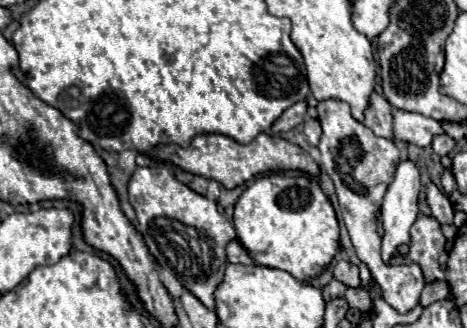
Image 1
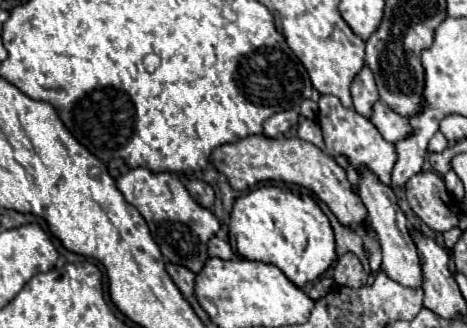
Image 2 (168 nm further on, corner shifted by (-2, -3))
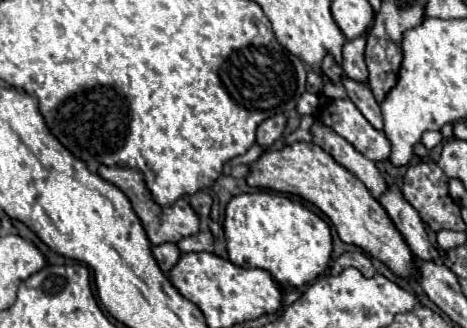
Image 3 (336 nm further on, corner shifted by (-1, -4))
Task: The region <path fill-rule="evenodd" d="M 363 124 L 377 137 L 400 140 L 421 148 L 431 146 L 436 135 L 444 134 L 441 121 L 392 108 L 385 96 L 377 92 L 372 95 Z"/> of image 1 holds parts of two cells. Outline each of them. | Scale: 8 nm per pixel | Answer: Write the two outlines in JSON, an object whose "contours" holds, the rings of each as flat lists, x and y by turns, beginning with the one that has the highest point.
{"contours":[[[375,92,371,98,371,104,365,112,363,124,366,125,374,135,395,141,393,133,392,107,385,96]],[[392,108,393,133,396,140,418,147,429,147,436,135,443,135,442,122,425,117,420,113,397,110]]]}

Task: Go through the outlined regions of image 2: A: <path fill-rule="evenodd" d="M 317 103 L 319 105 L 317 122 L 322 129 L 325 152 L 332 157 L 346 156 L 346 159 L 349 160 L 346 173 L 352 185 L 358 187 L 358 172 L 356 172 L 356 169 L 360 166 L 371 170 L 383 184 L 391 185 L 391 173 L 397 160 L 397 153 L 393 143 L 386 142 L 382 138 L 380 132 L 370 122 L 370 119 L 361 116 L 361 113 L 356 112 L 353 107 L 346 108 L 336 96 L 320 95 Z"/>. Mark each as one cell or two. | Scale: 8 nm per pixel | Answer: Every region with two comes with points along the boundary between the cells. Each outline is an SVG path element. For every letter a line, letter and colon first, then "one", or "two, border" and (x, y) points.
A: one

